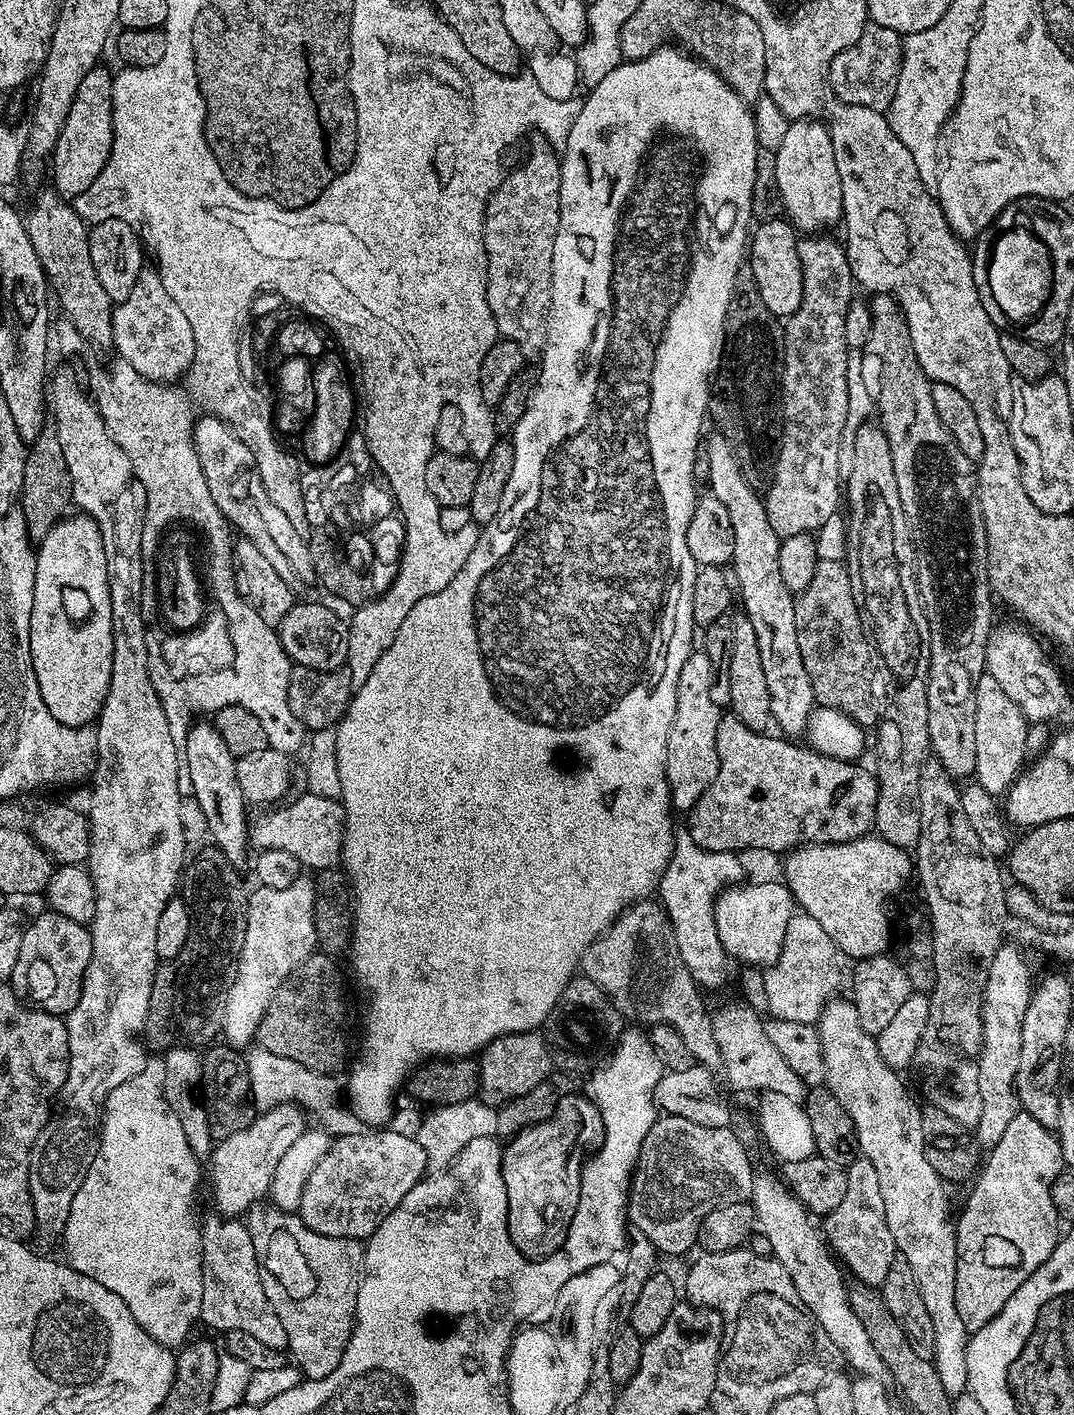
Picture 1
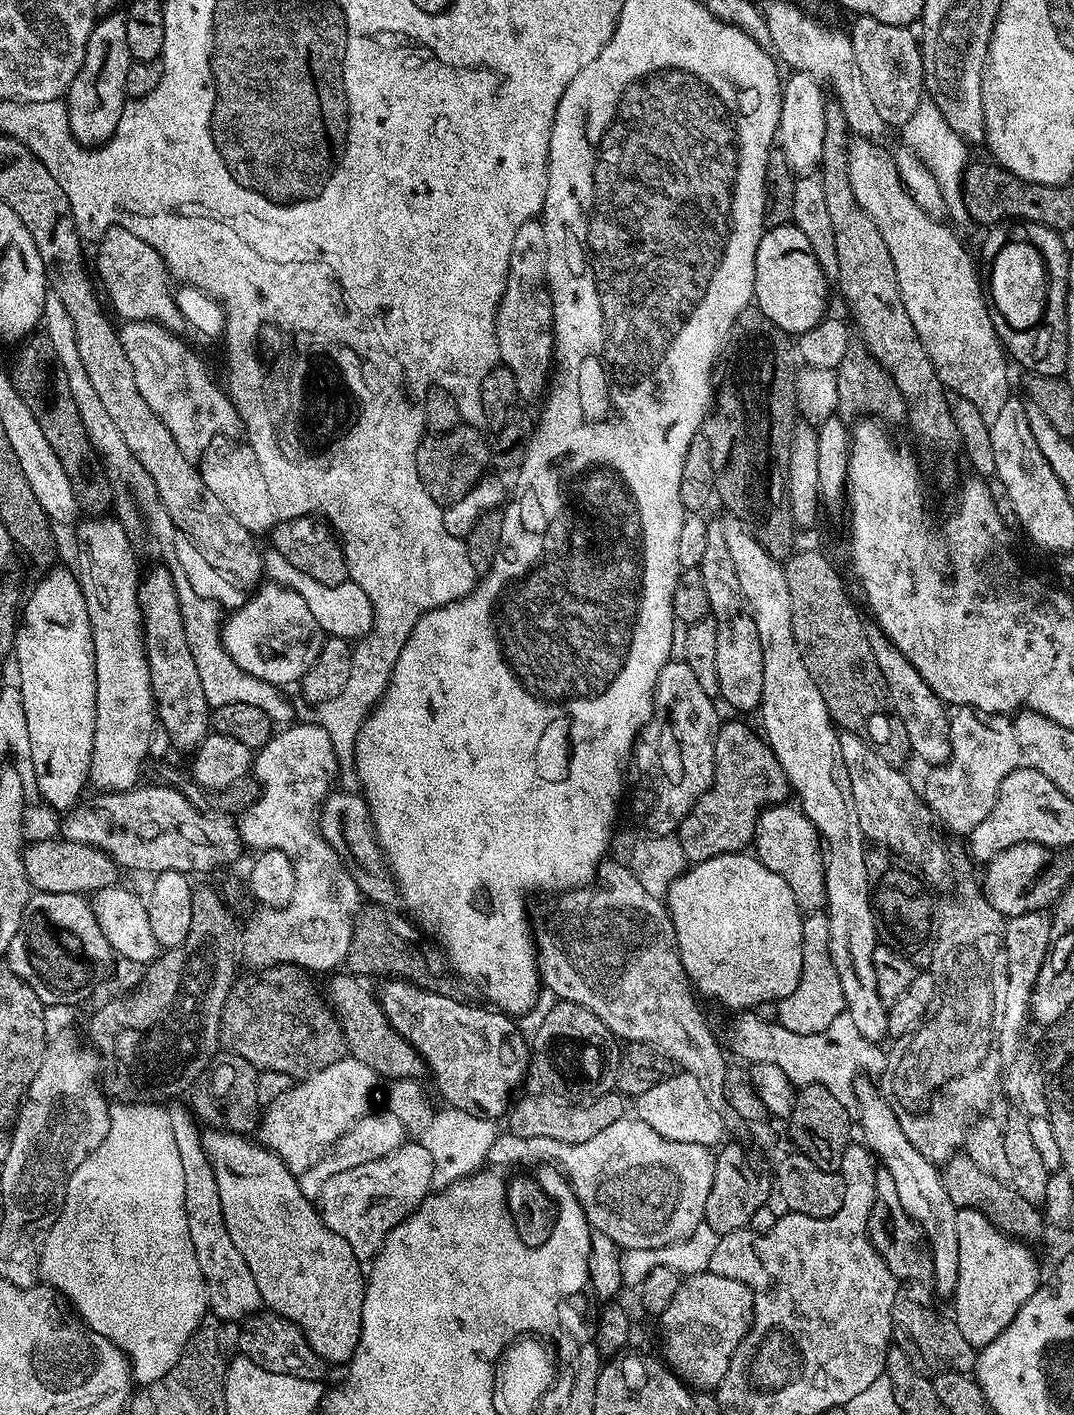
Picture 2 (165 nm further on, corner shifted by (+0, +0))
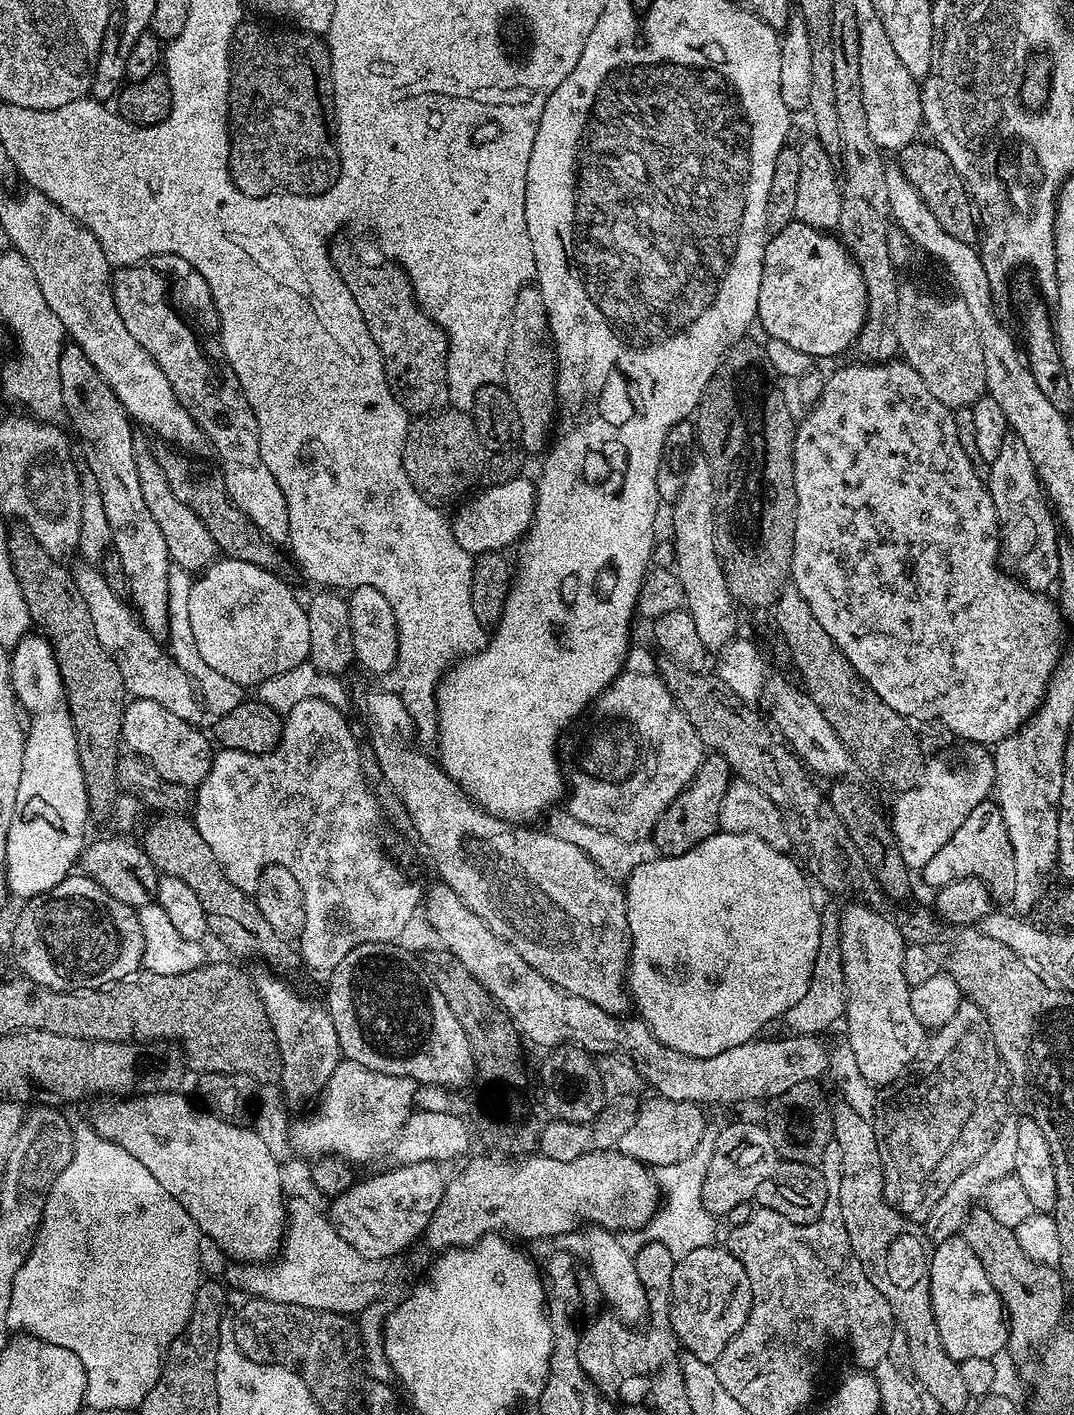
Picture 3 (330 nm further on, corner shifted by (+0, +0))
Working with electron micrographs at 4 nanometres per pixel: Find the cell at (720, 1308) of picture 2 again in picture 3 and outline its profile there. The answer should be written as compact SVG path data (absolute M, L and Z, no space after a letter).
M709 1246L690 1250L690 1254L679 1257L674 1266L674 1278L672 1279L671 1304L669 1306L669 1318L673 1332L684 1352L692 1352L702 1362L715 1365L716 1359L726 1350L726 1346L742 1330L746 1318L752 1309L752 1291L750 1290L750 1278L746 1278L746 1266L734 1258L727 1247Z

